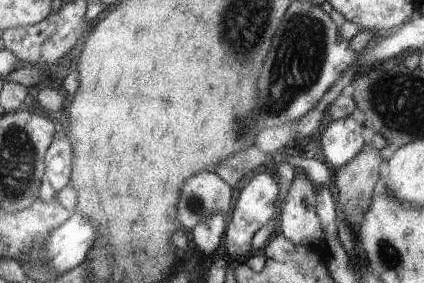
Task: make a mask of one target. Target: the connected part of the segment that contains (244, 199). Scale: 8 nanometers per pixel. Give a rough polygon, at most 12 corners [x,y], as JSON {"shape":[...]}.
{"shape":[[270,170],[241,186],[221,251],[238,259],[276,213]]}

